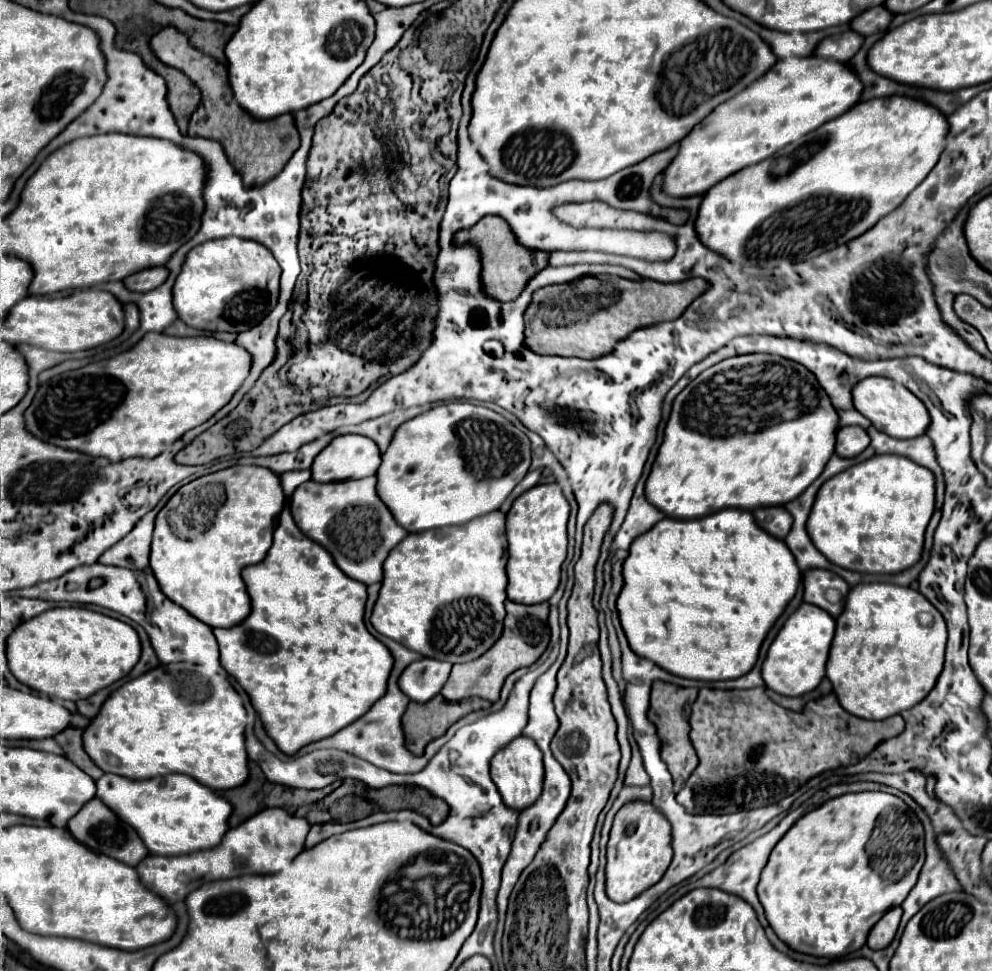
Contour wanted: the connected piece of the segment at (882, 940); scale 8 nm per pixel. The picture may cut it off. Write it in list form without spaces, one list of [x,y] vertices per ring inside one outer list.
[[[895,906],[895,908],[891,908],[889,912],[885,912],[885,916],[883,916],[883,918],[873,926],[873,930],[869,932],[867,946],[869,946],[869,948],[885,948],[885,946],[889,946],[889,942],[893,940],[895,932],[897,932],[897,928],[899,928],[901,916],[903,916],[901,906]]]

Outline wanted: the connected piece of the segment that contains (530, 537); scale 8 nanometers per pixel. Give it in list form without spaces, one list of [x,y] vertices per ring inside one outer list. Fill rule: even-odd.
[[[537,484],[531,490],[523,492],[511,506],[507,514],[507,542],[509,542],[509,560],[507,560],[507,598],[519,604],[541,604],[547,602],[559,586],[561,564],[567,556],[567,520],[569,504],[557,484]]]

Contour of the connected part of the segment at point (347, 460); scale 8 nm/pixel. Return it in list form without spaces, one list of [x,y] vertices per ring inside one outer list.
[[[345,434],[319,452],[313,460],[311,472],[315,482],[337,482],[373,476],[379,464],[381,452],[373,440],[357,434]]]

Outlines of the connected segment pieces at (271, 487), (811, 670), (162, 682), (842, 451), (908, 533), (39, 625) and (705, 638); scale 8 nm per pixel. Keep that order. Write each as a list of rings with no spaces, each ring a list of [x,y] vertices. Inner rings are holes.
[[[257,466],[223,468],[181,486],[167,506],[163,506],[163,510],[157,514],[151,542],[149,566],[163,594],[211,628],[229,628],[243,622],[251,612],[251,602],[241,580],[241,570],[265,558],[267,550],[271,548],[277,514],[281,512],[283,502],[285,494],[281,492],[277,474]]]
[[[801,604],[783,624],[777,638],[769,646],[761,676],[767,688],[783,696],[801,696],[815,690],[825,676],[829,646],[835,634],[835,620],[813,604]]]
[[[175,662],[169,666],[157,666],[111,692],[111,696],[103,702],[99,714],[83,730],[83,748],[103,772],[131,780],[179,772],[195,778],[211,790],[229,790],[243,784],[249,774],[243,736],[245,724],[247,712],[243,708],[241,696],[225,676],[211,676],[197,664]]]
[[[843,426],[837,430],[837,444],[835,444],[835,452],[843,458],[851,458],[857,456],[859,452],[863,452],[869,446],[869,434],[865,432],[865,428],[861,426]]]
[[[875,454],[829,478],[817,492],[807,532],[815,548],[835,566],[895,574],[921,558],[925,528],[935,510],[933,472],[897,454]]]
[[[53,608],[19,624],[7,640],[7,662],[13,676],[47,698],[81,700],[121,680],[141,654],[137,632],[111,616],[87,608]]]
[[[725,508],[697,520],[663,518],[649,532],[637,536],[629,548],[617,612],[637,656],[645,656],[681,678],[733,680],[755,666],[761,642],[795,596],[799,582],[801,570],[785,542],[761,530],[749,510]]]

